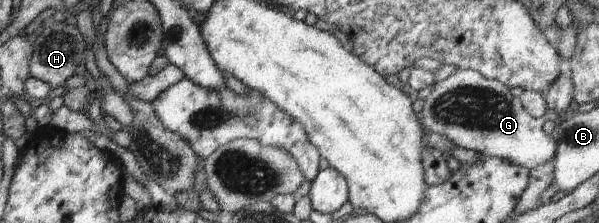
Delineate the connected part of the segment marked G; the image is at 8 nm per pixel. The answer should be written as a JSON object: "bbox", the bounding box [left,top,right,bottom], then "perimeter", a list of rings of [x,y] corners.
{"bbox":[418,70,557,171],"perimeter":[[[458,70],[442,82],[436,82],[418,116],[427,133],[445,136],[455,146],[501,158],[530,171],[554,160],[557,152],[555,138],[543,131],[545,119],[529,116],[511,89],[483,78],[475,70]]]}

